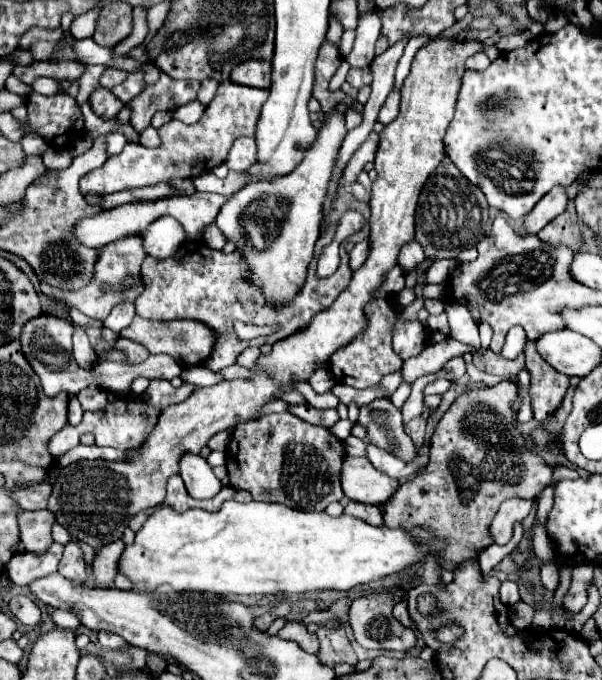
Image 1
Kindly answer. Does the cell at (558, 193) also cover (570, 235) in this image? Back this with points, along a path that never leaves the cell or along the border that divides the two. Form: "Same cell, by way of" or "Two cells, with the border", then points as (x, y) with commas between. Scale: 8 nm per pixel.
Two cells, with the border (538, 234), (552, 219), (555, 219), (565, 211)

